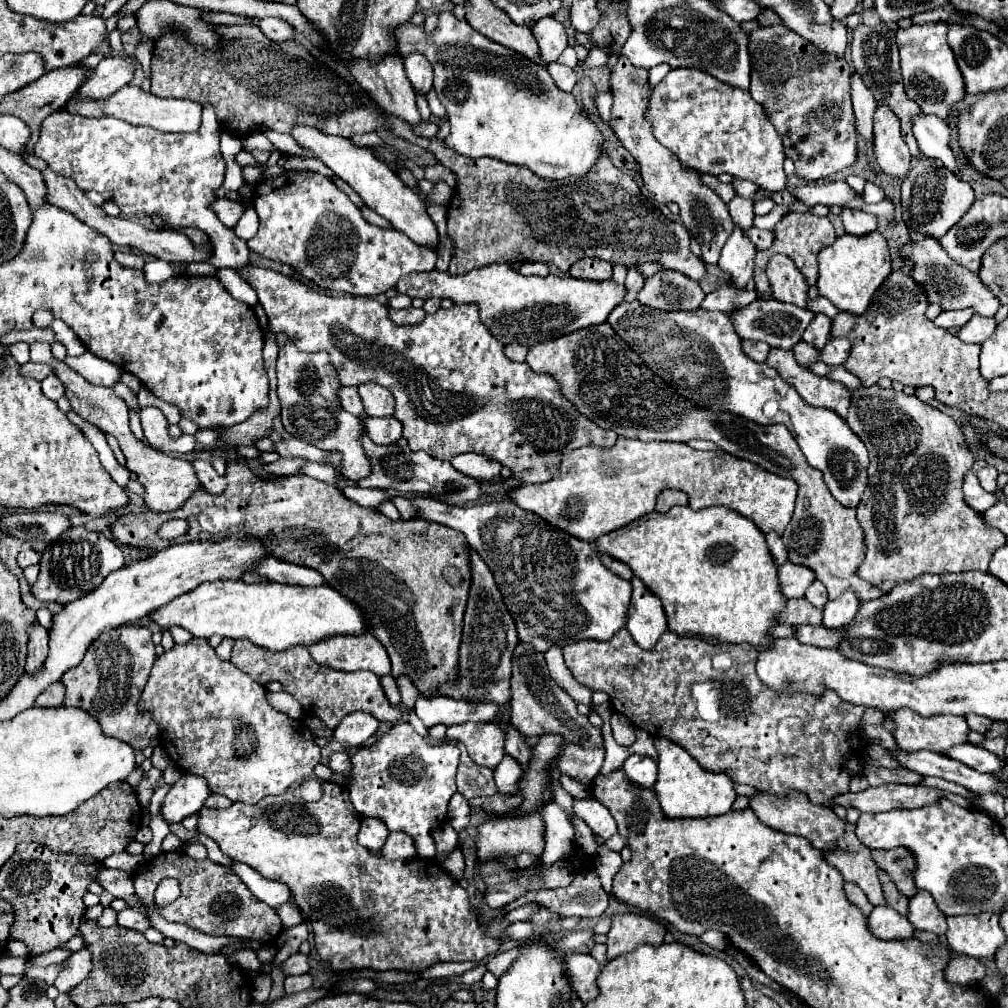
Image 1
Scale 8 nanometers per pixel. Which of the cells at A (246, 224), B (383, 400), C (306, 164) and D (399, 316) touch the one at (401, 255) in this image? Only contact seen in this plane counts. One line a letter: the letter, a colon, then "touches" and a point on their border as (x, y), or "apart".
A: touches (258, 220)
B: apart
C: touches (309, 171)
D: apart

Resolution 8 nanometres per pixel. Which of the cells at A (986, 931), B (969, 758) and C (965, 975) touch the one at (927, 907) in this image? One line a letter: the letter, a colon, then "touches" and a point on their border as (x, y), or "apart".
A: touches (947, 925)
B: apart
C: apart

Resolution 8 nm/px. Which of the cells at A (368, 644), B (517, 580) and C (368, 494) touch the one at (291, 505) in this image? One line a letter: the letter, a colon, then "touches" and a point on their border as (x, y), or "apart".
A: touches (384, 649)
B: touches (447, 526)
C: touches (355, 501)

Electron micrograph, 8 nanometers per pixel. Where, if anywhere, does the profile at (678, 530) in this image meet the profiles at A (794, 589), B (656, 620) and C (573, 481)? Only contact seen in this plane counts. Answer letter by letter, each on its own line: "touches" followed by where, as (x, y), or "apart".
A: touches (779, 584)
B: touches (654, 595)
C: touches (732, 511)

